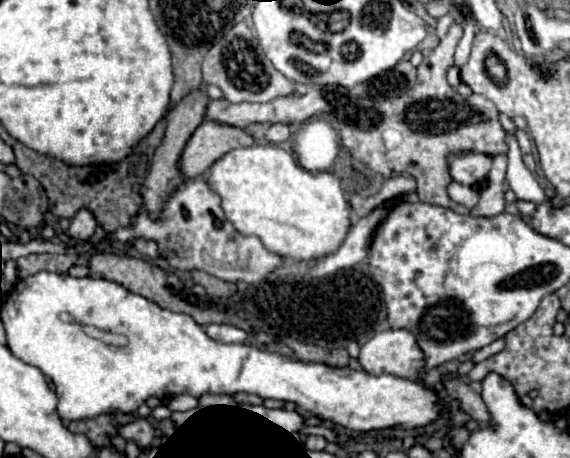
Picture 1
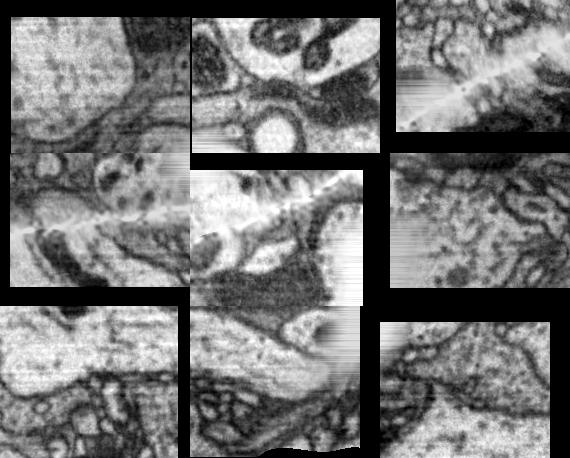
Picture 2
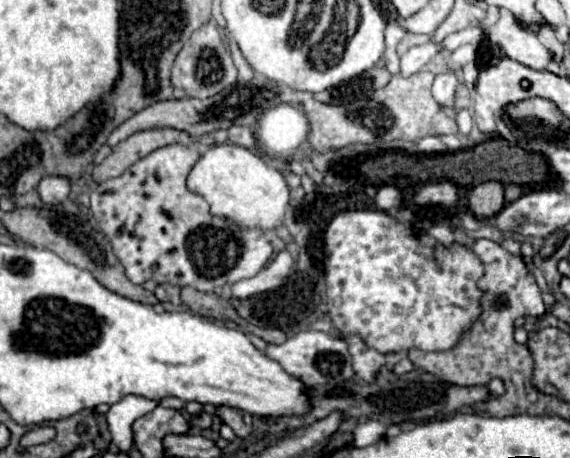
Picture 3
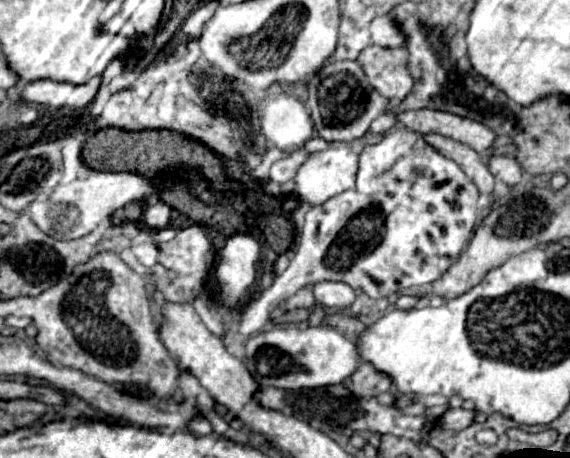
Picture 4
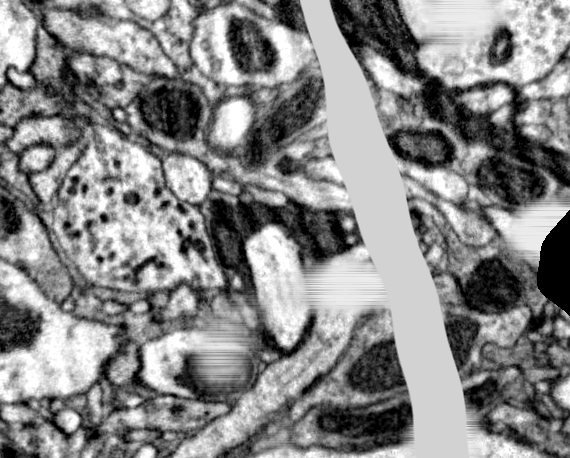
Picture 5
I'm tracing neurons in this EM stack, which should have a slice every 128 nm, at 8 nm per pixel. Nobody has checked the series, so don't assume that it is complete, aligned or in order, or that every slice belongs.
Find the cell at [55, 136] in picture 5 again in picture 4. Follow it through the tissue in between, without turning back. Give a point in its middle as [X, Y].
[461, 130]

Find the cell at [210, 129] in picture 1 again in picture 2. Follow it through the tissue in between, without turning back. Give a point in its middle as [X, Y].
[159, 140]

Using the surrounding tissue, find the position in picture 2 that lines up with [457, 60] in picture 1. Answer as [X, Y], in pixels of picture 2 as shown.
[433, 28]

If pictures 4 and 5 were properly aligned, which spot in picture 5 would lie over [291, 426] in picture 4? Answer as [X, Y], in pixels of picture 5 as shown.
[224, 434]

